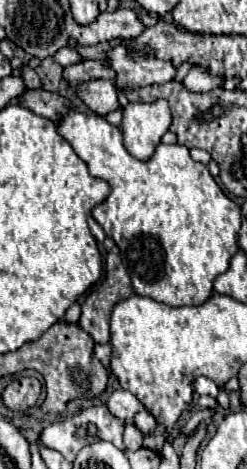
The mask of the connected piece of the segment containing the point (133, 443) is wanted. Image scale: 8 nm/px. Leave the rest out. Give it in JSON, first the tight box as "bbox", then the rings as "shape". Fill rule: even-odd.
{"bbox":[125,425,143,451],"shape":[[[135,425],[125,427],[125,447],[131,451],[143,447],[143,433]]]}

